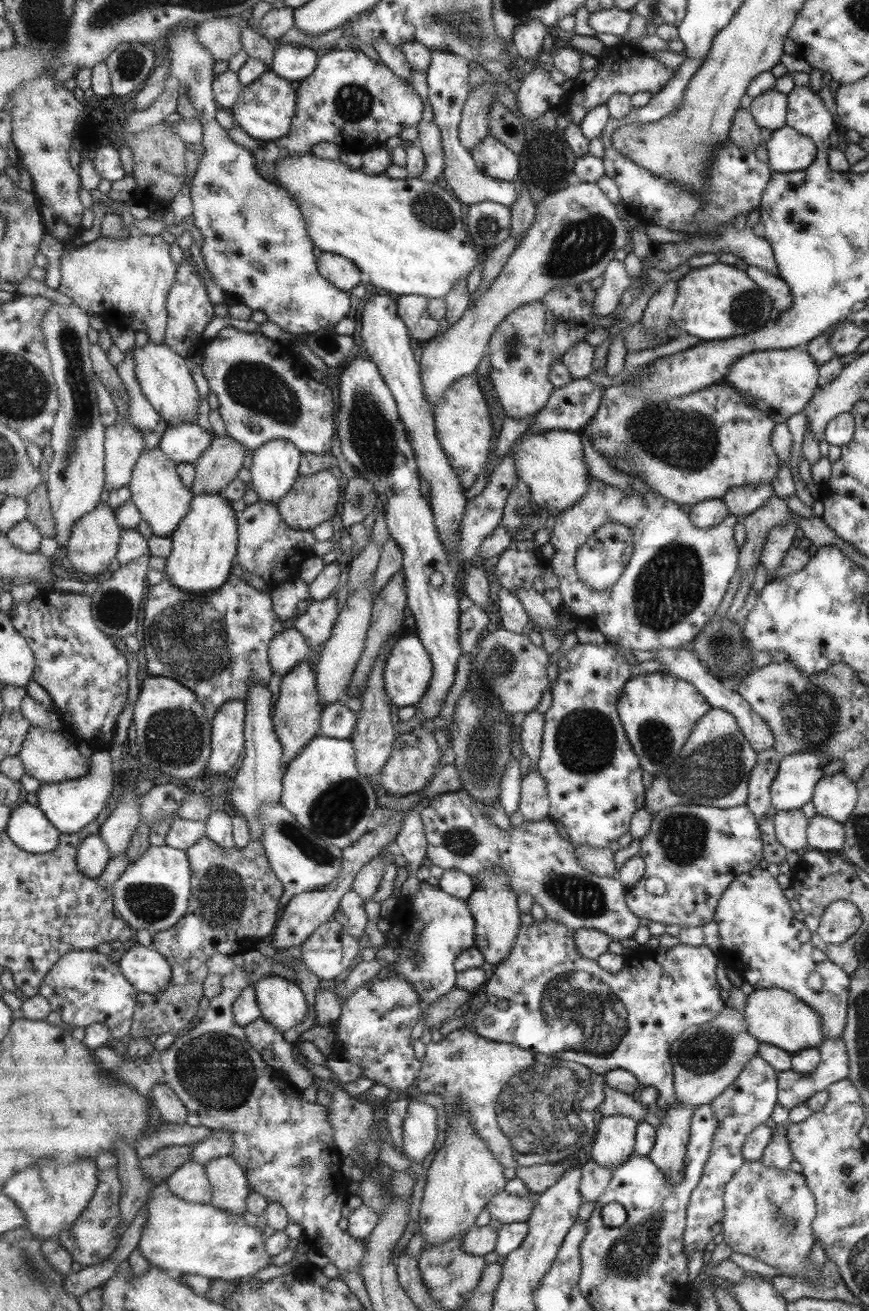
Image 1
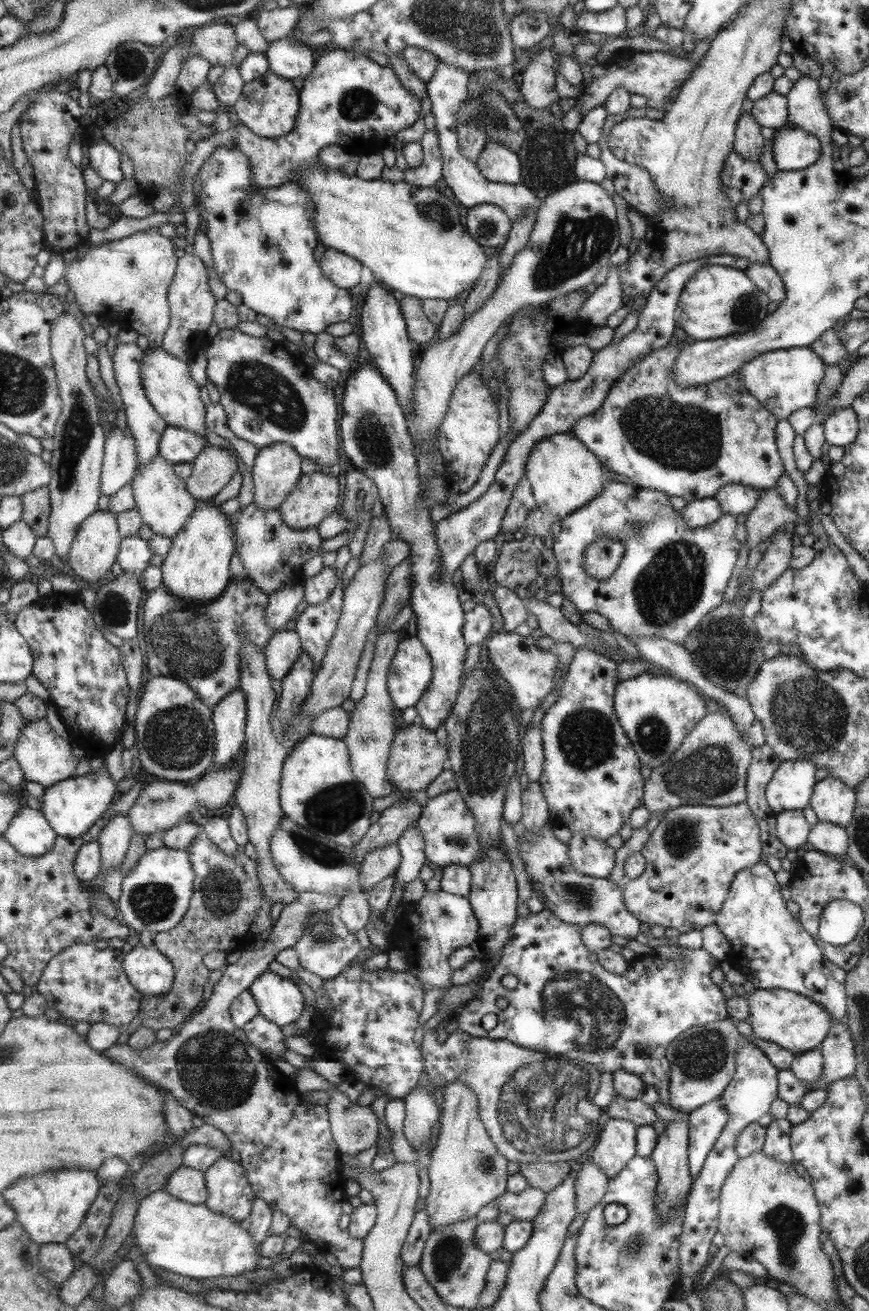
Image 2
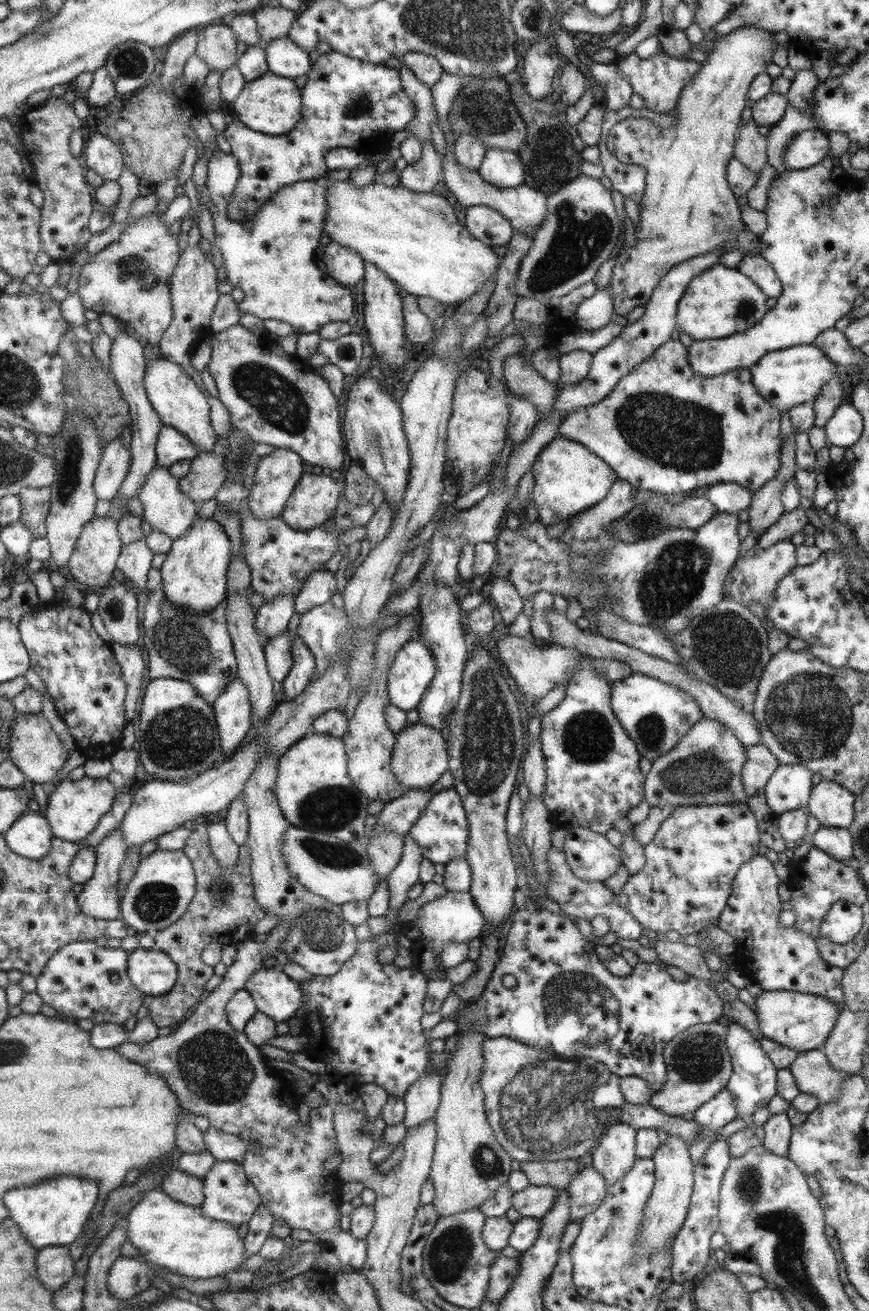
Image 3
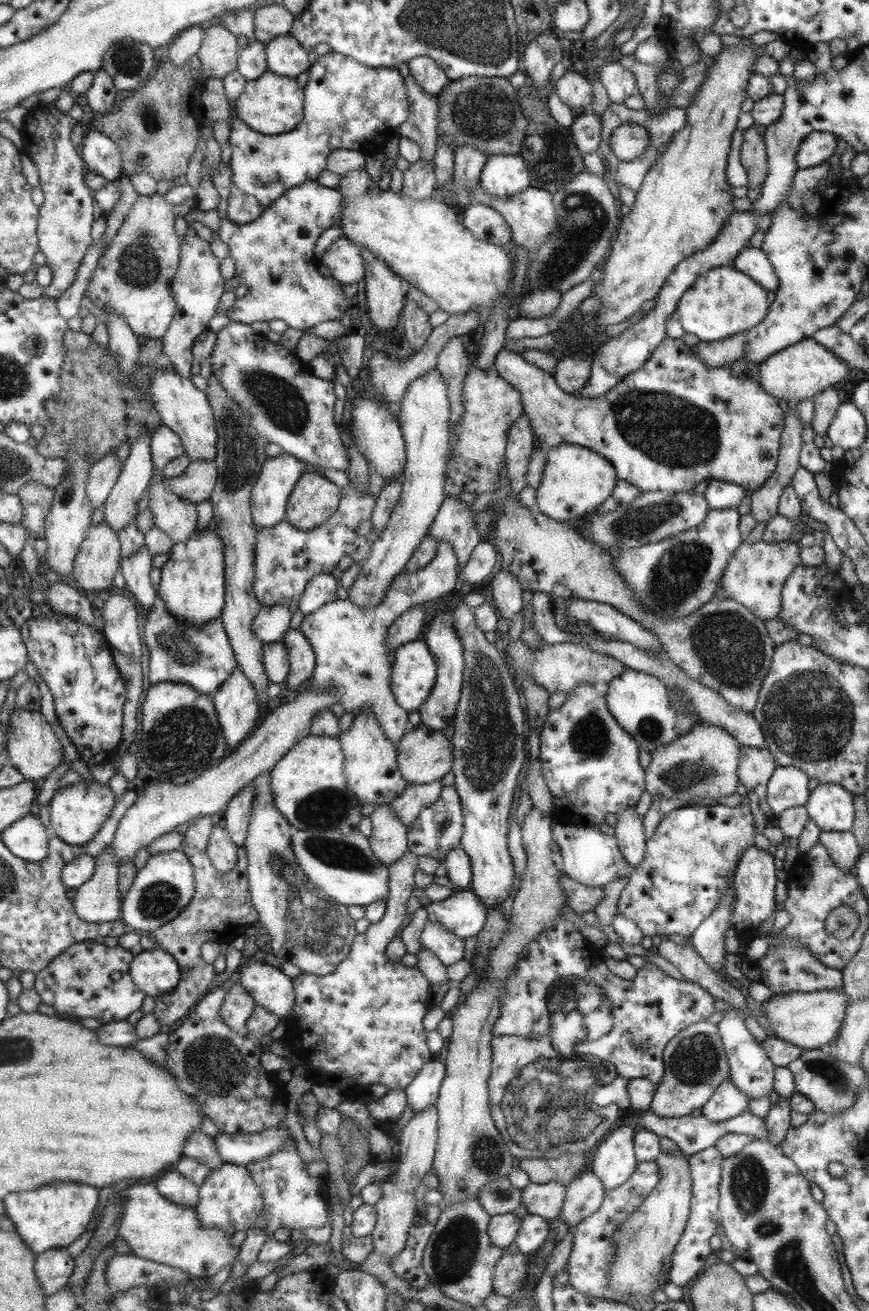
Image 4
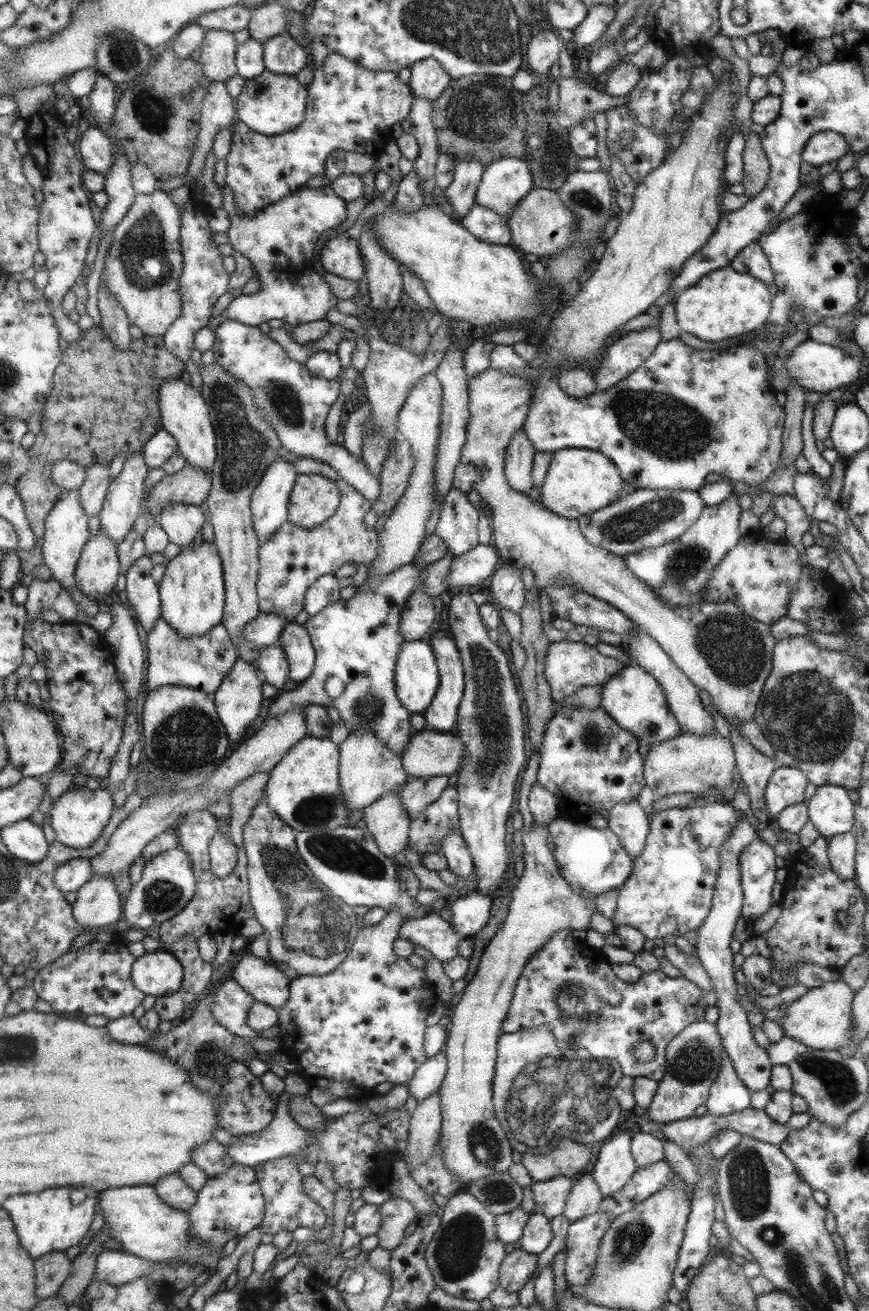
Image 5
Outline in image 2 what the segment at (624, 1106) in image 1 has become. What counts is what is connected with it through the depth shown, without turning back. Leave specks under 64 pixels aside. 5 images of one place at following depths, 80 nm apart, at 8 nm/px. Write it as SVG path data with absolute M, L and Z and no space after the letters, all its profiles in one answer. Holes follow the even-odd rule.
M620 1095L605 1110L610 1119L631 1120L636 1126L651 1126L659 1120L651 1106L641 1102L640 1099L630 1100Z

